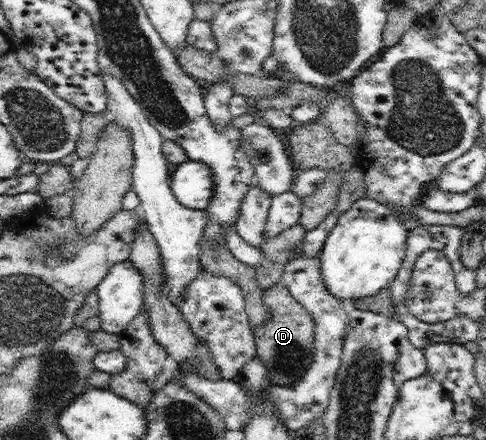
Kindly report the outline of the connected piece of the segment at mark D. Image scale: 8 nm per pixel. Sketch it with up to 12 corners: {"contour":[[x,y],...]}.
{"contour":[[281,281],[253,330],[271,383],[295,385],[314,361],[313,317]]}

